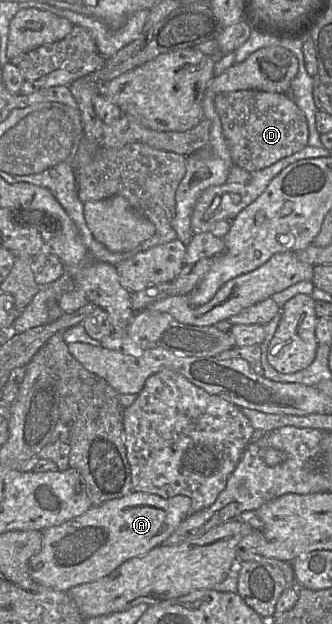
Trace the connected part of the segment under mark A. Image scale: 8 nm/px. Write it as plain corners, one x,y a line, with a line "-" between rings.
137,491
92,506
80,516
42,530
41,550
29,561
30,576
43,586
64,592
101,579
125,561
162,545
190,515
190,509
191,499
185,495
162,498

